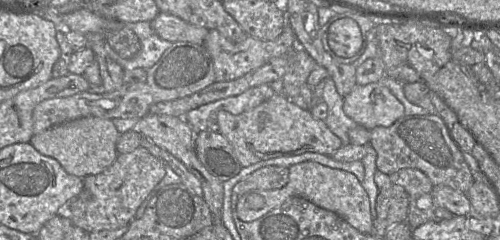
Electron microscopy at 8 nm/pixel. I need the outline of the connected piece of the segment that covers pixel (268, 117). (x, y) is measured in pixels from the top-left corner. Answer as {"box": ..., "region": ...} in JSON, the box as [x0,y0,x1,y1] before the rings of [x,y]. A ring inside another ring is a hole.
{"box":[217,93,343,167],"region":[[[281,93],[239,115],[220,110],[217,121],[218,131],[231,143],[242,167],[306,152],[331,156],[343,146],[341,139],[328,128],[324,120],[315,118],[310,111],[302,109]]]}

